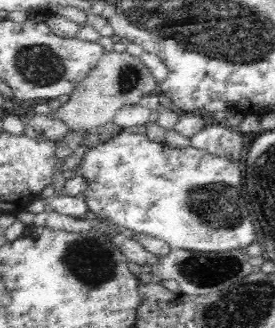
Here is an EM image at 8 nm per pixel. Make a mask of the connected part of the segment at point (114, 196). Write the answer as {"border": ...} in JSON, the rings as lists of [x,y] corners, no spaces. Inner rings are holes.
{"border":[[[120,131],[110,139],[100,141],[86,157],[76,165],[76,177],[86,181],[86,203],[100,219],[110,219],[118,227],[136,231],[136,235],[148,235],[168,243],[172,251],[196,251],[196,253],[222,253],[222,251],[246,251],[254,243],[256,231],[248,213],[246,199],[242,195],[244,173],[238,169],[238,159],[216,157],[204,149],[170,149],[148,135],[132,135]]]}

